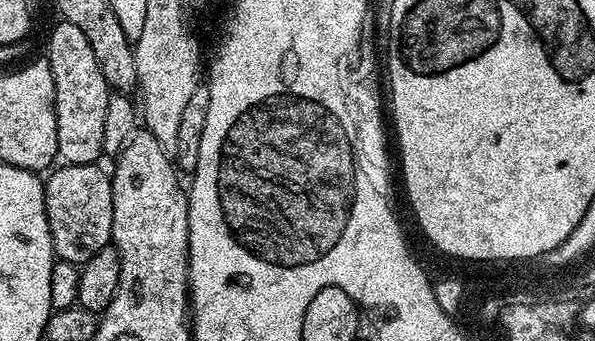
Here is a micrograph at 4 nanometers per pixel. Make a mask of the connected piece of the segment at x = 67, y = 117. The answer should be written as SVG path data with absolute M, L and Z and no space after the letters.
M61 19L48 36L46 63L54 78L56 95L56 151L64 164L94 164L104 152L106 106L110 89L86 34Z

